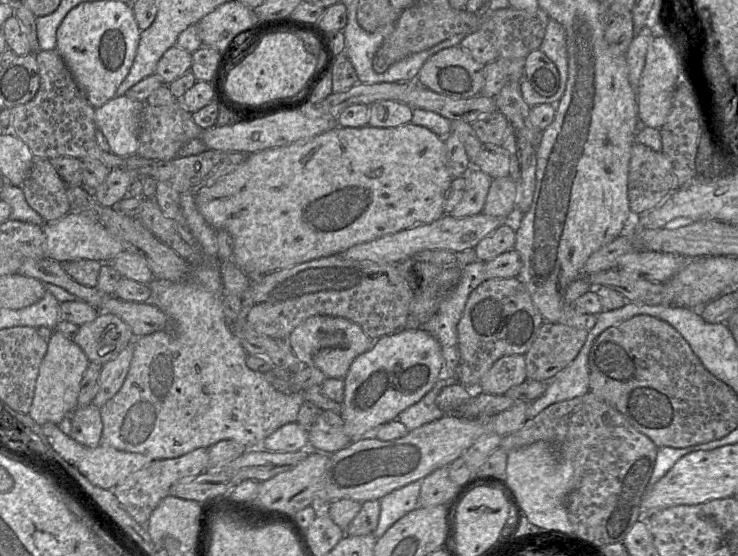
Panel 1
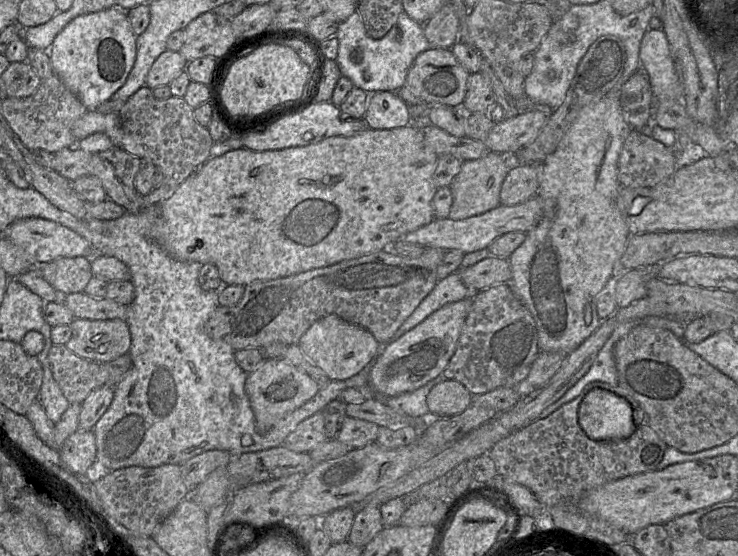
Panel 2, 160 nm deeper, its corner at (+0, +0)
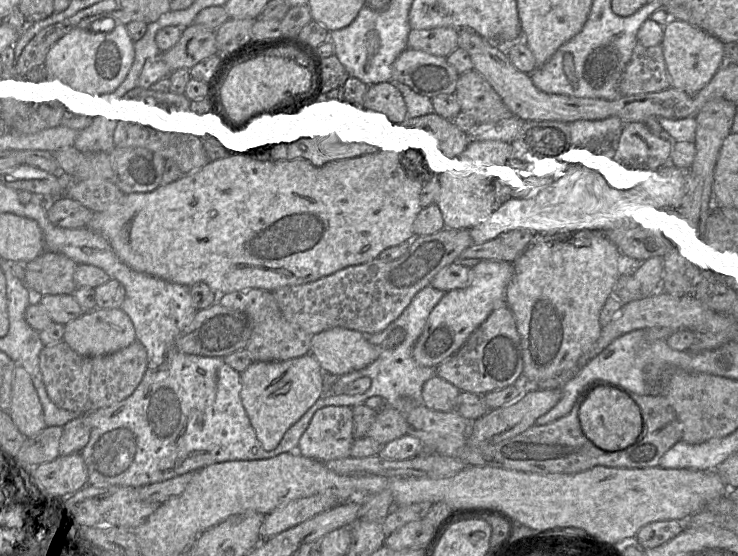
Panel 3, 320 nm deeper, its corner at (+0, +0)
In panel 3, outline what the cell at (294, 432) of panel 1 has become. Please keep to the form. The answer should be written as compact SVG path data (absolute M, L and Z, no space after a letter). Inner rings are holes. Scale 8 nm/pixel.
M327 406L315 412L296 452L321 462L347 458L354 440L352 408Z

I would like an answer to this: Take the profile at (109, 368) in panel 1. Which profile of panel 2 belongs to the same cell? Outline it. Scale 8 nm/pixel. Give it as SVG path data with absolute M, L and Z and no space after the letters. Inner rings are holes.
M104 385L92 390L81 403L78 430L93 430L113 401L115 386Z

